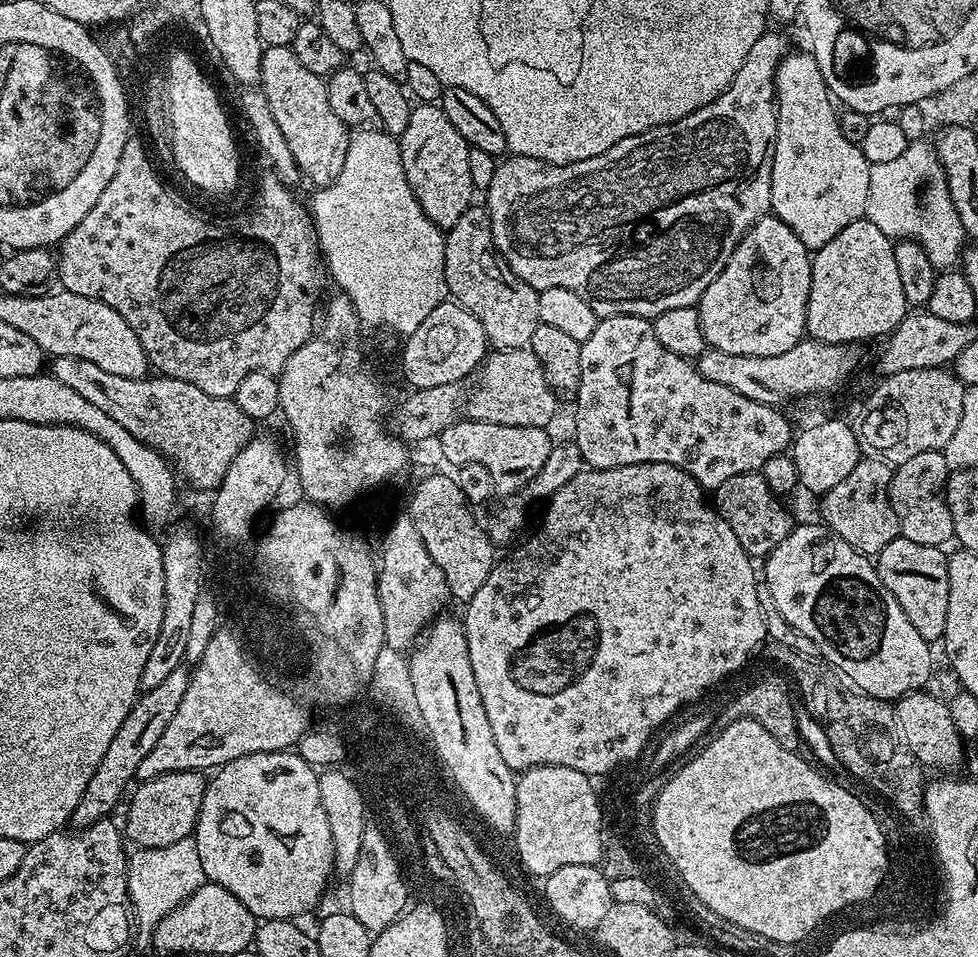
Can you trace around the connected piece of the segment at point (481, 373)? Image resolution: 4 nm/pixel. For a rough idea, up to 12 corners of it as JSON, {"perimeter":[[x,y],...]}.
{"perimeter":[[531,347],[489,351],[466,412],[547,429],[558,394]]}

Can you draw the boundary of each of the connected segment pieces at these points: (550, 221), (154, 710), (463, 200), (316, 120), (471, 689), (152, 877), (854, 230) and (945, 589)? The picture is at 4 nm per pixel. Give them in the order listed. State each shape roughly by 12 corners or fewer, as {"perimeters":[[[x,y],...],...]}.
{"perimeters":[[[765,30],[718,99],[512,154],[494,246],[599,318],[699,305],[772,211]],[[189,669],[137,695],[72,811],[73,829],[113,815],[142,758],[182,706]],[[439,103],[398,138],[406,182],[442,230],[473,207],[469,145]],[[265,47],[259,83],[305,181],[342,174],[350,129],[325,77]],[[437,619],[408,661],[443,771],[494,831],[517,777],[494,742],[463,623]],[[195,839],[128,857],[138,932],[206,883]],[[867,218],[812,256],[807,335],[887,337],[910,311]],[[898,535],[874,557],[910,626],[943,641],[948,556]]]}

